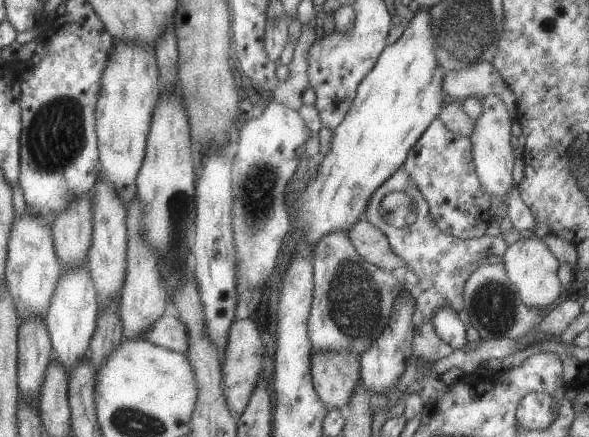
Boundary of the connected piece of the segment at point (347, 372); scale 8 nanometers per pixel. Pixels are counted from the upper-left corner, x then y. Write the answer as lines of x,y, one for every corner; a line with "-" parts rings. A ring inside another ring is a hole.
310,350
309,355
312,386
320,402
327,409
343,410
360,378
357,355
346,350

